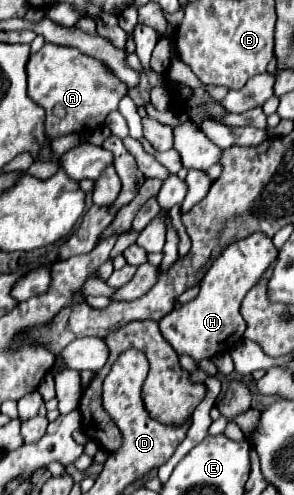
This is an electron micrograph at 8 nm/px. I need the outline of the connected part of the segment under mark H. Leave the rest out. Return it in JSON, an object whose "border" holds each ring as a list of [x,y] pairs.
{"border":[[[253,233],[237,243],[231,243],[209,267],[203,277],[199,295],[181,305],[179,311],[173,309],[169,315],[159,319],[161,335],[169,341],[177,355],[189,355],[195,361],[211,359],[219,351],[228,351],[233,343],[243,337],[245,321],[239,315],[239,307],[247,291],[261,281],[261,275],[277,259],[277,247],[267,235]]]}

